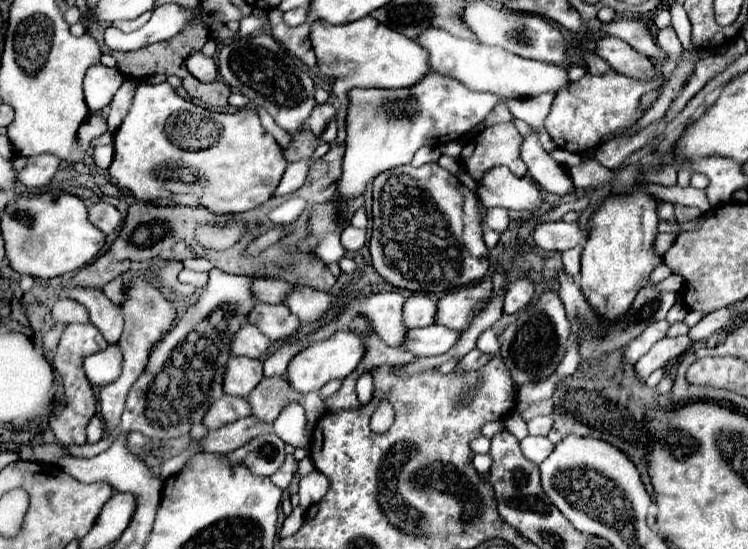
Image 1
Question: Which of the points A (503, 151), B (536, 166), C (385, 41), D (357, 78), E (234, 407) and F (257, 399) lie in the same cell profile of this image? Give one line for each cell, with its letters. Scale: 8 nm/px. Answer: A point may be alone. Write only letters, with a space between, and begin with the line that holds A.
A
B
C D
E
F

